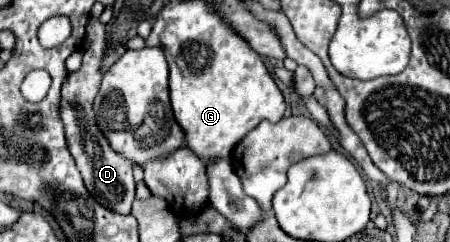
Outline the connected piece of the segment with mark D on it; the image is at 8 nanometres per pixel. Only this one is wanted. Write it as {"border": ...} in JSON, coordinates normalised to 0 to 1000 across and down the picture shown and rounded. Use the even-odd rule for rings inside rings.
{"border":[[[200,70],[196,103],[191,103],[191,153],[200,161],[200,194],[187,211],[187,240],[173,293],[151,302],[147,335],[138,343],[138,409],[133,409],[133,483],[142,500],[142,541],[147,541],[147,591],[151,591],[151,624],[160,632],[169,690],[187,740],[187,764],[196,781],[196,798],[236,864],[267,880],[267,888],[284,888],[289,855],[293,855],[293,822],[298,822],[298,731],[293,731],[293,682],[289,665],[267,640],[262,624],[253,624],[240,591],[240,574],[231,566],[231,550],[222,541],[218,508],[213,508],[213,475],[204,450],[209,401],[222,368],[222,236],[231,227],[236,202],[236,120],[231,103],[213,79]]]}

